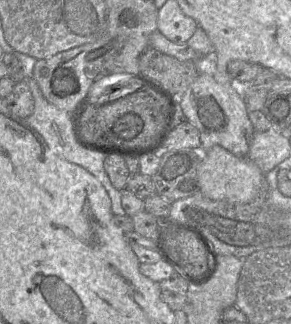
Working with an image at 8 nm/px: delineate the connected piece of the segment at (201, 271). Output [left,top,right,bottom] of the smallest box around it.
[165,232,211,281]

